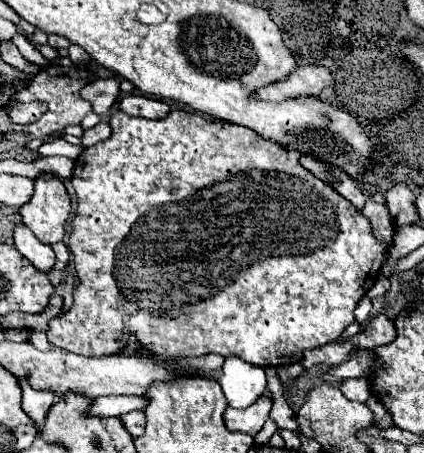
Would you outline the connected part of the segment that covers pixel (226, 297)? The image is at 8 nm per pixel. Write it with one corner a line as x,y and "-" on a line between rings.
182,109
170,111
168,117
158,121
130,117
118,111
112,115
110,125
110,139
82,149
76,159
72,187
78,195
78,207
70,231
70,251
74,255
80,285
74,291
72,309
64,317
54,317
48,323
46,335
54,347
86,357
104,357
118,353
126,345
128,335
134,335
138,343
142,343
152,353
158,353
160,357
178,359
216,353
222,357
238,355
246,363
252,363
256,367
282,367
300,363
304,351
322,347
338,339
338,335
350,323
354,323
354,309
358,301
368,293
368,289
376,283
380,267
386,263
394,243
376,237
370,221
360,211
356,211
348,199
338,195
318,177
310,175
310,171
306,171
298,163
298,151
262,139
248,127
220,119
204,119
192,111

